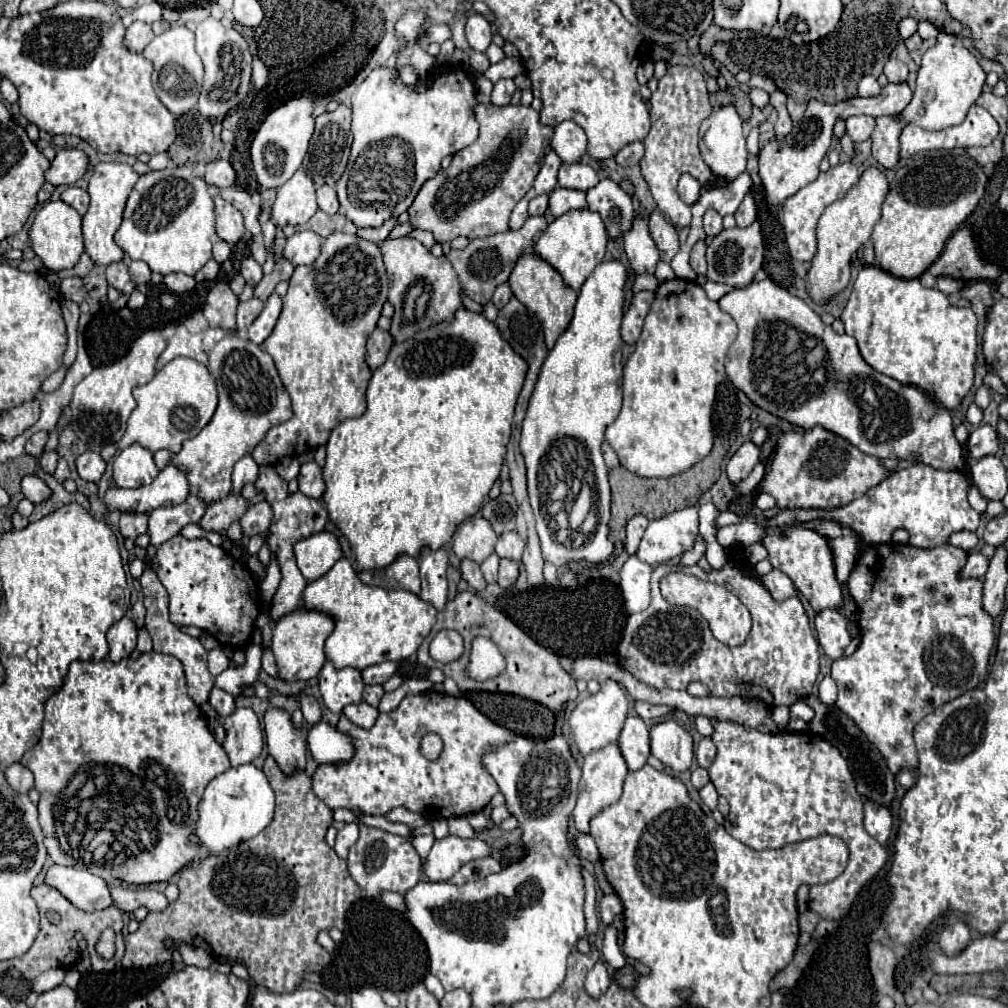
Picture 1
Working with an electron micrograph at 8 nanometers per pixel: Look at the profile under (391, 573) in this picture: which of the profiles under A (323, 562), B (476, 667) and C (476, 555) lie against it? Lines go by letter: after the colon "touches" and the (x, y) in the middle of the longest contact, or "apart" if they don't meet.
A: apart
B: apart
C: apart

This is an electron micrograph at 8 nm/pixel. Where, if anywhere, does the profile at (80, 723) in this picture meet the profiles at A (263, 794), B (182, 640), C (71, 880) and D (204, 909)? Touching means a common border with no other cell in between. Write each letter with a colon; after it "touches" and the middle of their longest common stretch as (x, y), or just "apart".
A: touches (197, 811)
B: touches (184, 674)
C: touches (85, 869)
D: touches (189, 862)

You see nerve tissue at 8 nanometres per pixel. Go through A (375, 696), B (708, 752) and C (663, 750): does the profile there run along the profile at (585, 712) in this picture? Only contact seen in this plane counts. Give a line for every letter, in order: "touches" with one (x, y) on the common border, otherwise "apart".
A: apart
B: apart
C: apart

